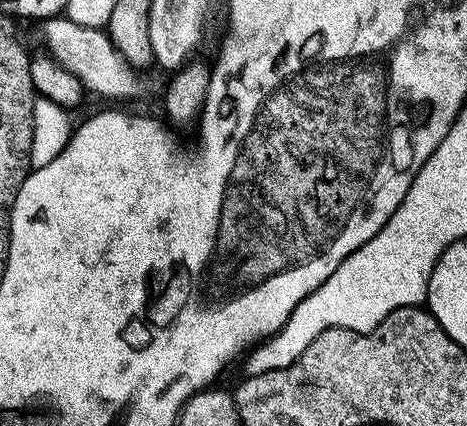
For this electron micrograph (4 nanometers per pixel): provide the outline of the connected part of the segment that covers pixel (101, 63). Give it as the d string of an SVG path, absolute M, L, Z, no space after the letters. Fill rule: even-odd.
M54 17L44 20L45 43L48 54L77 75L86 92L94 91L105 99L133 99L145 91L145 83L140 79L138 68L124 59L115 49L104 30L95 27L80 27L68 17Z

